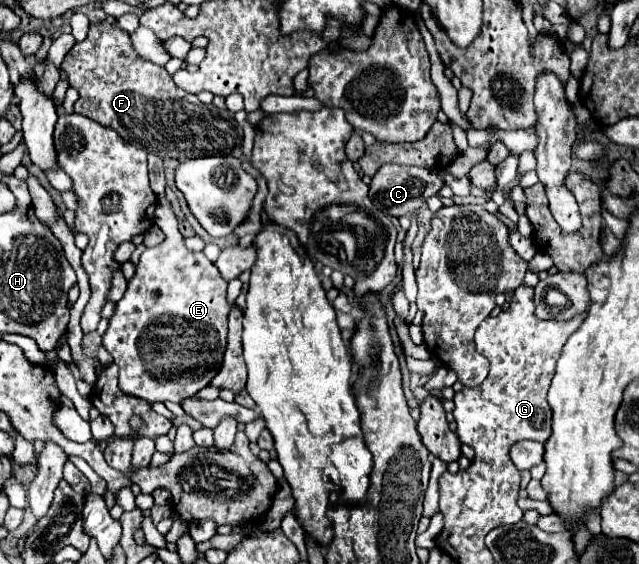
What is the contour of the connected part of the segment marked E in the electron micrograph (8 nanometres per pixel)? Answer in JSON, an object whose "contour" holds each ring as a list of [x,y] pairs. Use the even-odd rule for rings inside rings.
{"contour":[[[159,199],[155,223],[165,233],[165,239],[161,245],[141,253],[135,275],[129,281],[123,299],[117,303],[113,317],[109,319],[103,345],[119,367],[119,387],[123,393],[145,399],[147,403],[181,403],[207,387],[215,373],[219,373],[227,347],[227,315],[231,307],[225,299],[227,281],[219,275],[215,263],[211,263],[203,253],[193,253],[185,247],[185,237],[179,231],[179,221],[175,219],[167,199]]]}

